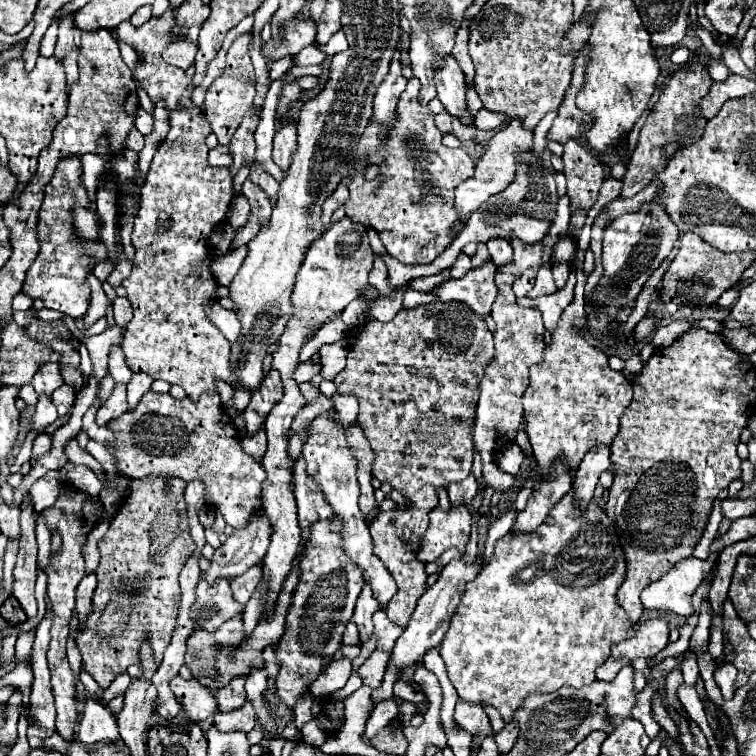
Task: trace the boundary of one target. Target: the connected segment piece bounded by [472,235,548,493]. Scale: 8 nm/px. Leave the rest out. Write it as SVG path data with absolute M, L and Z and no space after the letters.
M548 235L538 241L536 245L528 245L516 237L512 237L510 245L514 249L514 261L508 265L498 267L496 271L496 287L498 287L498 297L492 305L492 319L496 321L496 331L494 331L494 345L496 345L496 355L492 363L488 365L484 379L480 381L480 399L476 407L476 419L472 427L472 441L476 453L482 457L484 463L484 483L492 487L494 493L504 493L512 489L514 485L514 475L502 471L496 463L496 455L506 447L510 441L516 439L516 433L520 429L522 421L522 409L520 409L520 395L528 387L528 371L530 365L538 365L544 361L544 351L546 351L546 341L544 341L544 321L542 313L538 309L526 309L516 303L516 295L512 291L512 283L516 277L520 277L526 269L532 269L538 273L544 267L542 261L542 249L546 243Z

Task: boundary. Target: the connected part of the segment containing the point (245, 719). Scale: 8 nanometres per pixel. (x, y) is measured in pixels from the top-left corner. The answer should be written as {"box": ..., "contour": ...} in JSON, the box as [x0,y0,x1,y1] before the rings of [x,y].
{"box":[214,701,256,733],"contour":[[[246,701],[242,709],[214,715],[214,727],[220,729],[222,733],[232,733],[232,731],[248,733],[254,729],[254,725],[256,725],[256,717],[254,717],[254,707],[250,701]]]}

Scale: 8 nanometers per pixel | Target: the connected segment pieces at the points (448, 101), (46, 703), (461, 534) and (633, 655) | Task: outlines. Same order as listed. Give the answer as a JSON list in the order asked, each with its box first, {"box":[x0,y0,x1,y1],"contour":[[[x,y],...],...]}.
[{"box":[434,55,474,125],"contour":[[[454,55],[444,57],[444,67],[436,69],[434,75],[434,83],[438,89],[438,99],[442,101],[442,105],[446,107],[446,111],[454,117],[458,117],[464,125],[472,125],[474,121],[466,117],[466,81],[464,81],[464,73],[458,65],[458,61],[454,59]]]},{"box":[28,611,56,747],"contour":[[[52,611],[44,615],[44,619],[36,627],[36,639],[34,639],[34,651],[32,651],[32,671],[34,671],[34,683],[30,693],[30,711],[34,719],[34,727],[28,727],[28,741],[30,747],[42,747],[42,739],[50,737],[54,733],[54,717],[56,709],[52,705],[52,691],[50,691],[50,677],[48,677],[48,641],[50,641],[50,623],[52,623]]]},{"box":[416,505,472,561],"contour":[[[464,505],[450,511],[442,511],[440,507],[436,507],[430,513],[428,531],[420,539],[420,549],[416,555],[420,561],[436,561],[446,549],[452,547],[460,553],[466,553],[470,531],[472,515]]]},{"box":[612,619,668,659],"contour":[[[650,619],[636,627],[636,633],[622,643],[618,643],[618,651],[612,653],[614,659],[638,659],[638,657],[654,657],[668,645],[668,621],[666,619]]]}]

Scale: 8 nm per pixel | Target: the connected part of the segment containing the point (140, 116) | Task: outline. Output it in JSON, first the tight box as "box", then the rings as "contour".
{"box":[135,109,154,136],"contour":[[[138,109],[136,115],[135,127],[143,136],[150,134],[153,130],[154,119],[153,116],[143,109]]]}

